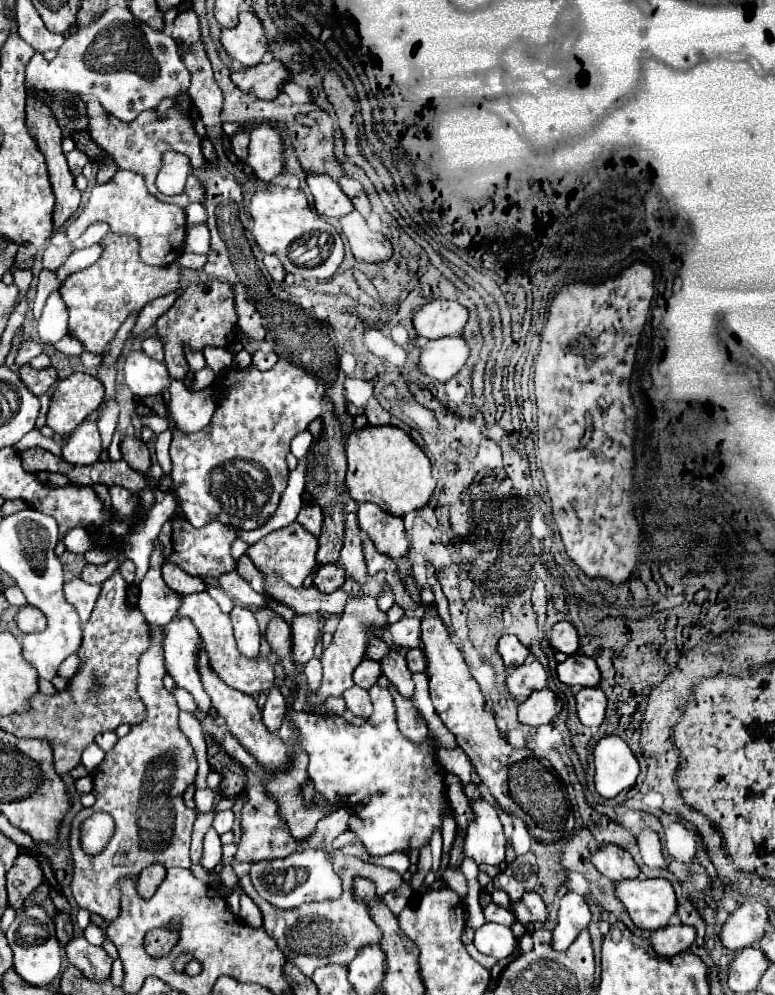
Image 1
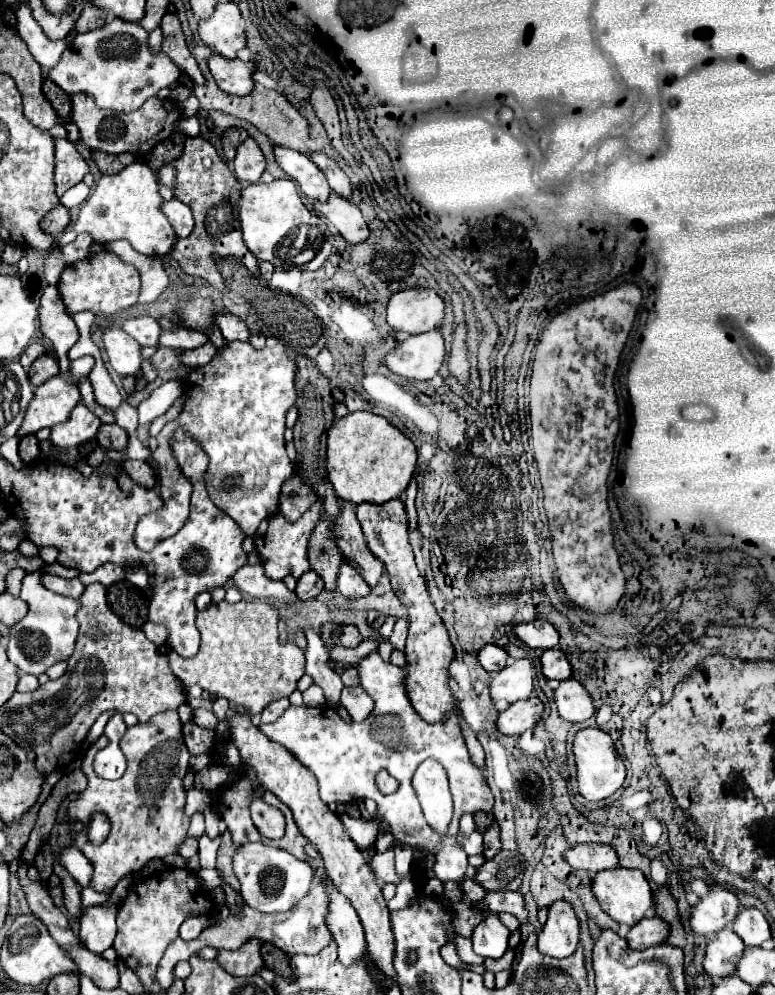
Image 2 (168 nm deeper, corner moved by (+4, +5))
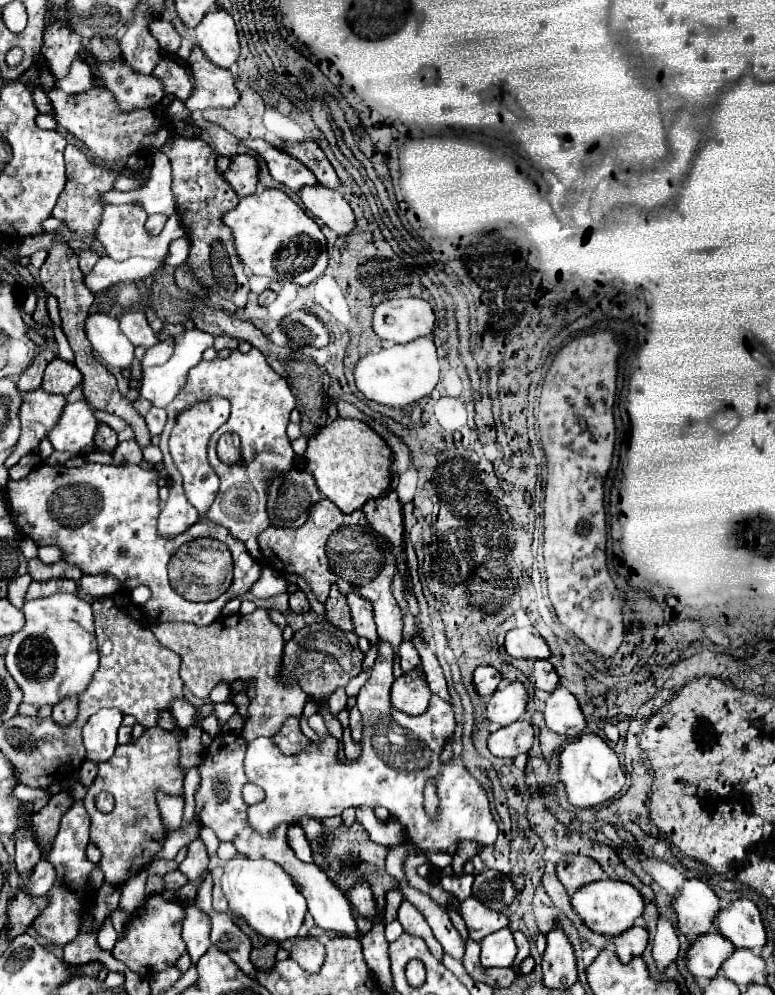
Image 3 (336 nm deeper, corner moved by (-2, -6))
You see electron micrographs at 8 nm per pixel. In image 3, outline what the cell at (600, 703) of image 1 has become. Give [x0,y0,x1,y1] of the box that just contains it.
[544,686,586,738]

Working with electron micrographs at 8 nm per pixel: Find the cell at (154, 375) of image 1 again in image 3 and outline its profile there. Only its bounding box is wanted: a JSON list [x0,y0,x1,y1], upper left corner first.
[86,312,134,370]

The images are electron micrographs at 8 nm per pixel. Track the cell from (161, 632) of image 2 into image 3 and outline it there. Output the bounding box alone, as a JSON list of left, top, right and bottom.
[150,608,308,740]

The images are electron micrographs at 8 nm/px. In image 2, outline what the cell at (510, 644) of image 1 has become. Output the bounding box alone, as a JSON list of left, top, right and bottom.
[478,645,508,673]

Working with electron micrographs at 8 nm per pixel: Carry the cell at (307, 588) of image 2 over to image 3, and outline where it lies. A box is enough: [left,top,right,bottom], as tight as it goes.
[290,590,310,614]

